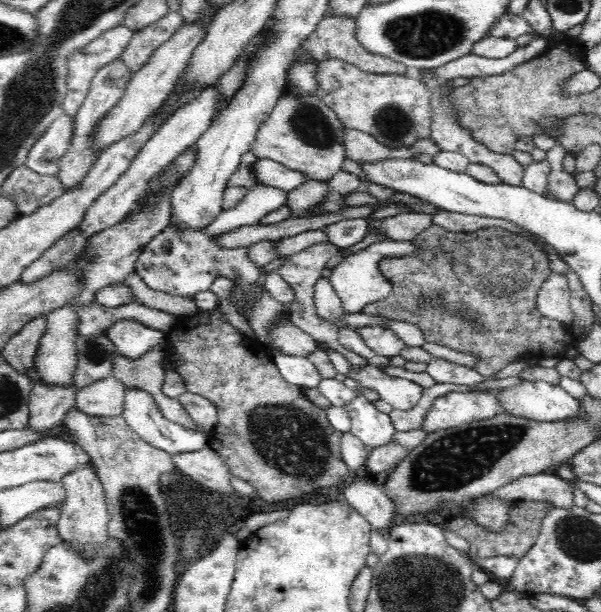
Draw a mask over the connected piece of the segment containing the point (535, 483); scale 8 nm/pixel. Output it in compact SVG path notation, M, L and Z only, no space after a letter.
M540 473L522 476L510 484L504 484L493 492L493 497L512 501L548 501L558 508L572 508L575 505L573 487L558 474Z

